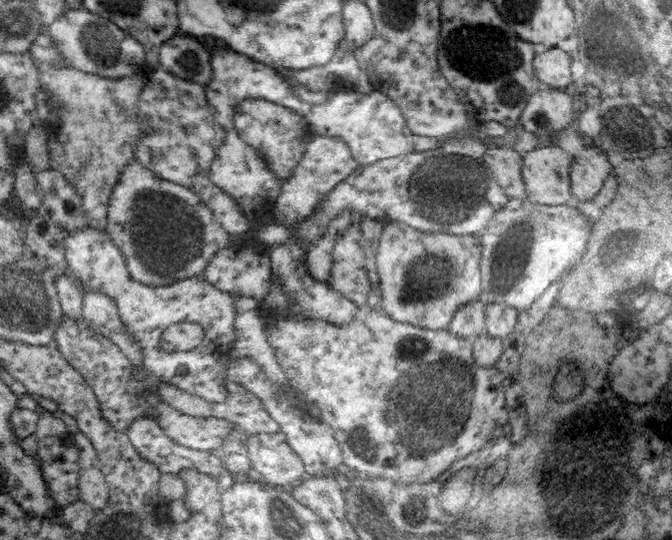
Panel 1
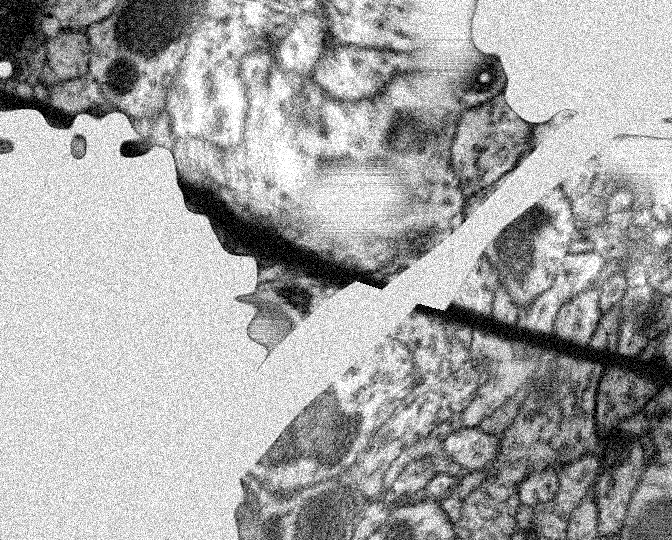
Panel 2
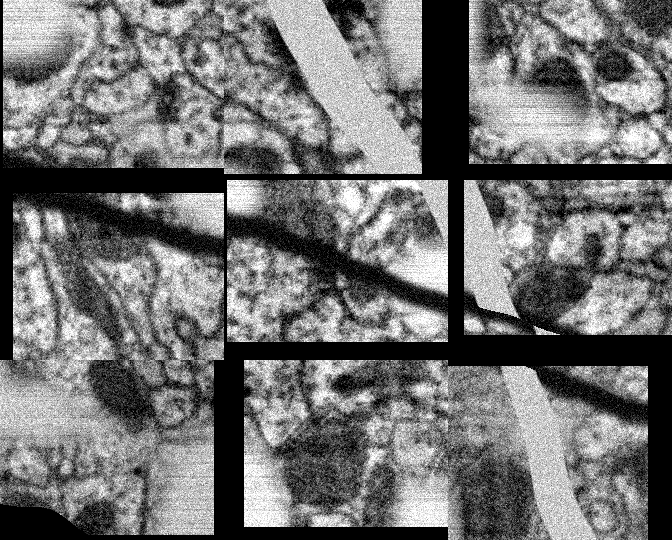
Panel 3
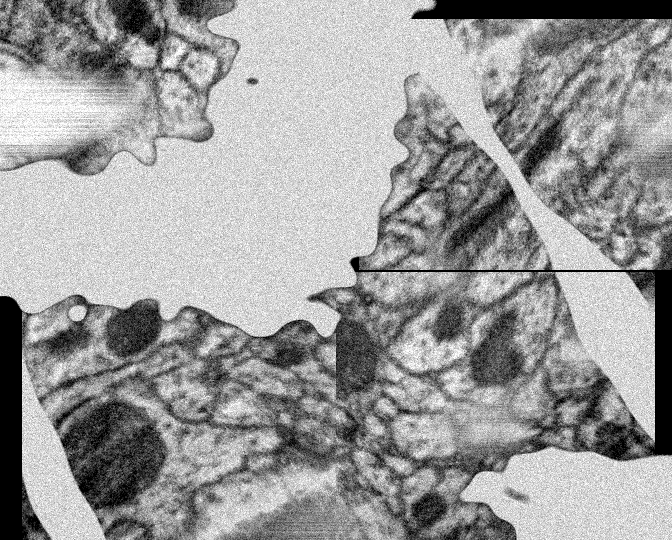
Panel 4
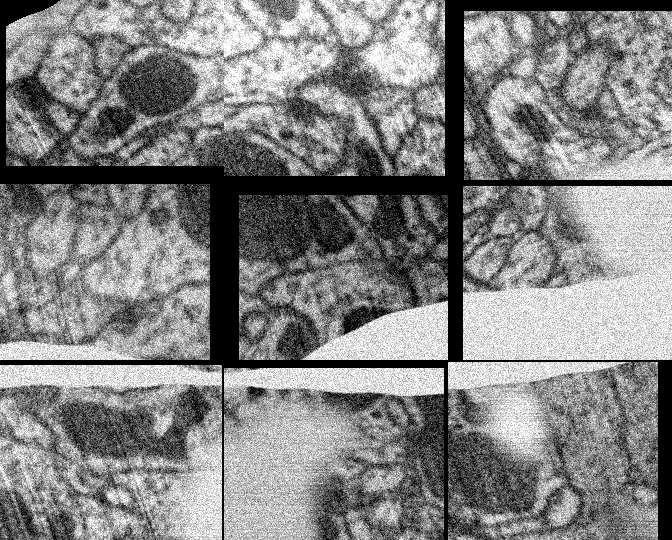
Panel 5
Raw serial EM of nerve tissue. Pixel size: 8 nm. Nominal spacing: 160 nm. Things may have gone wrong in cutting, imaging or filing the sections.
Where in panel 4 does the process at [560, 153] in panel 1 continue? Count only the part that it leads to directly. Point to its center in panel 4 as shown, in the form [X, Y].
[438, 499]

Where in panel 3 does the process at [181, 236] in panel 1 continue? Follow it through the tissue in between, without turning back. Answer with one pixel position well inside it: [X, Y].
[153, 203]

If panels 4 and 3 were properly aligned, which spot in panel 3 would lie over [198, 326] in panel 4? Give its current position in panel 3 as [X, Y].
[199, 50]

